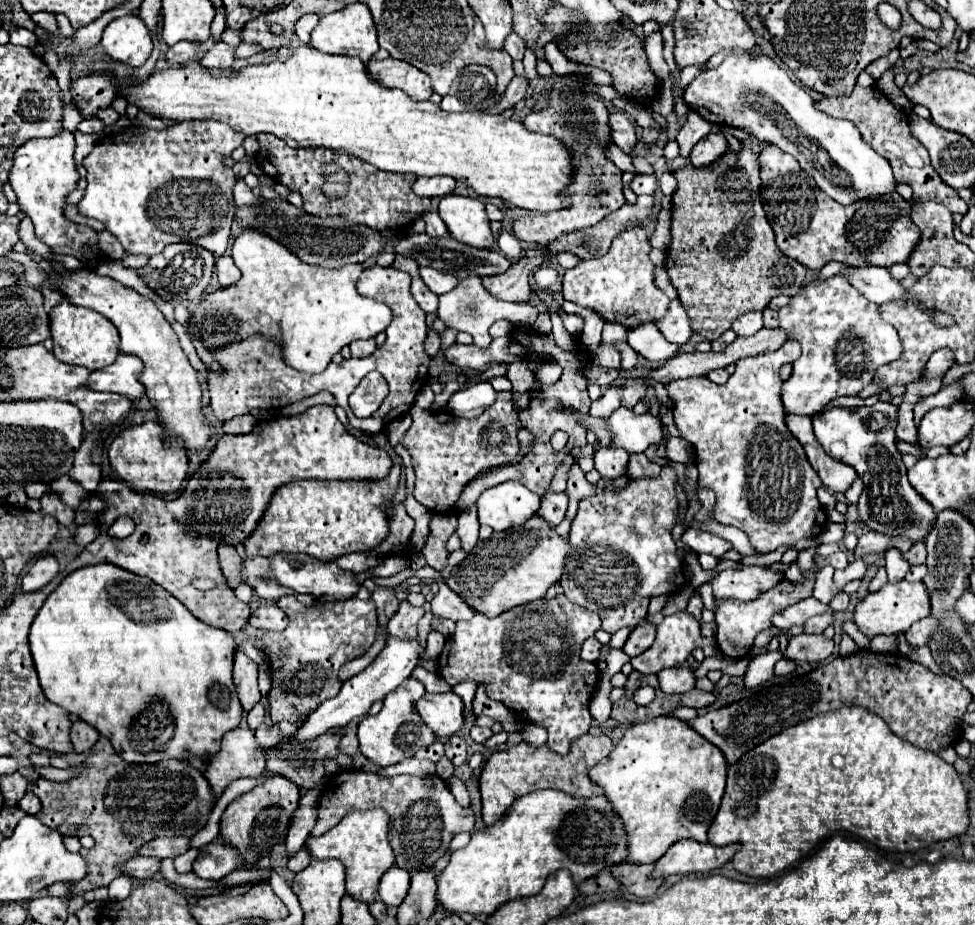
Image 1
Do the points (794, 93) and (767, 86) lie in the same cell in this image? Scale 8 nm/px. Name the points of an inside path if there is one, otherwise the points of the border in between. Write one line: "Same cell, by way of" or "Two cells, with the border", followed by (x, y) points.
Same cell, by way of (781, 89)

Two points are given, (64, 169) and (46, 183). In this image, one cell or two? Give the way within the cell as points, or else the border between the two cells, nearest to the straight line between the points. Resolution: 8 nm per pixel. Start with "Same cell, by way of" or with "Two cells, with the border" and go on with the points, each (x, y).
Same cell, by way of (50, 175)

